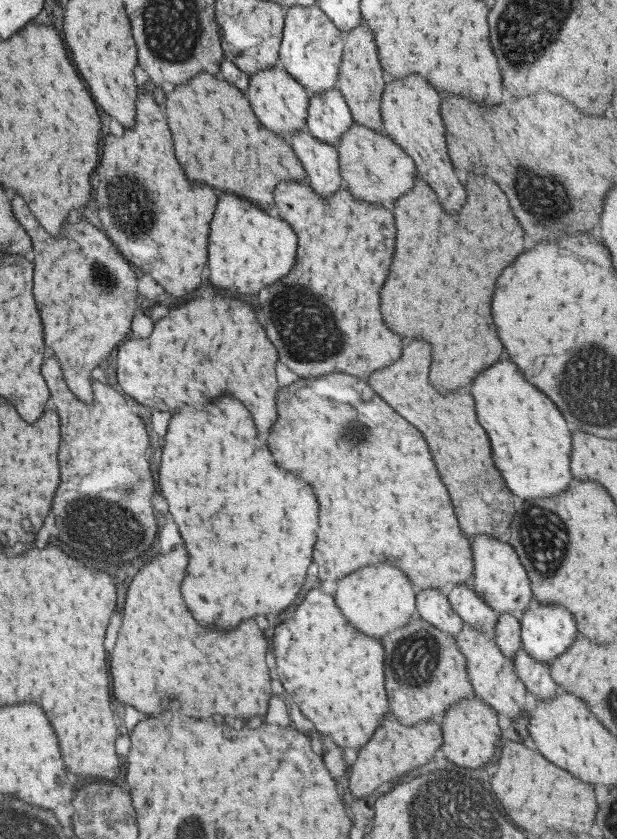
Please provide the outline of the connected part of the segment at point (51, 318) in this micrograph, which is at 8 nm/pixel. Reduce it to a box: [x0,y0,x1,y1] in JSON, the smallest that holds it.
[12,196,138,404]

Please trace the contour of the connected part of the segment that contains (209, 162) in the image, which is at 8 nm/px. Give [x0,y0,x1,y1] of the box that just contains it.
[166,72,306,210]

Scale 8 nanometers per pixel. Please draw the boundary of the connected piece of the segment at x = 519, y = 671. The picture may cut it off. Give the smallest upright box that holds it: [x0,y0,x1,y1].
[513,648,560,700]

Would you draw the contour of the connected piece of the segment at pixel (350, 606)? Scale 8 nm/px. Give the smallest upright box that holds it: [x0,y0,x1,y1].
[334,562,417,638]

